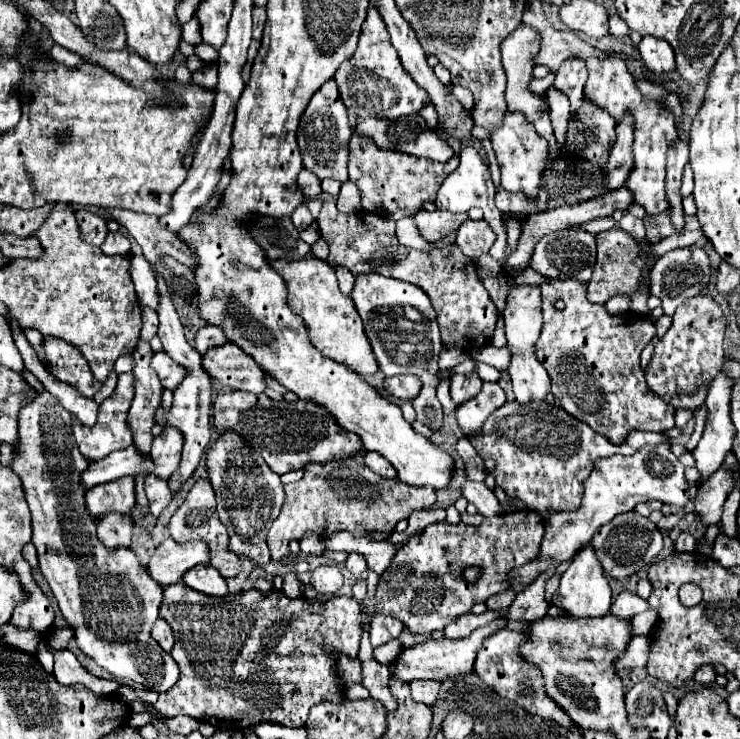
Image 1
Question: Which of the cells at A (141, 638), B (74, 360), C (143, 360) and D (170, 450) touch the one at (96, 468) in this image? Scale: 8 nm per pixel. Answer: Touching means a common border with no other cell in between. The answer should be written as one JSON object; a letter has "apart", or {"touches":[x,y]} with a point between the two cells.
{"A":{"touches":[80,476]},"B":"apart","C":{"touches":[139,450]},"D":{"touches":[152,462]}}

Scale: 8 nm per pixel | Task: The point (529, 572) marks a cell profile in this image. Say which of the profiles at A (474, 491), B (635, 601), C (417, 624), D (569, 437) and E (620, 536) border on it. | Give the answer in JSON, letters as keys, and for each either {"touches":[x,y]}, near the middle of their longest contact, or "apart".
{"A":"apart","B":"apart","C":{"touches":[532,561]},"D":{"touches":[583,486]},"E":{"touches":[607,523]}}

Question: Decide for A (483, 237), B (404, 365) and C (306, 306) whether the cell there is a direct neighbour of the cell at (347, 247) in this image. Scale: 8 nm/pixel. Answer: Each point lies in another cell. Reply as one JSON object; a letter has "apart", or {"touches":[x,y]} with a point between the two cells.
{"A":{"touches":[462,251]},"B":{"touches":[415,285]},"C":{"touches":[330,265]}}

